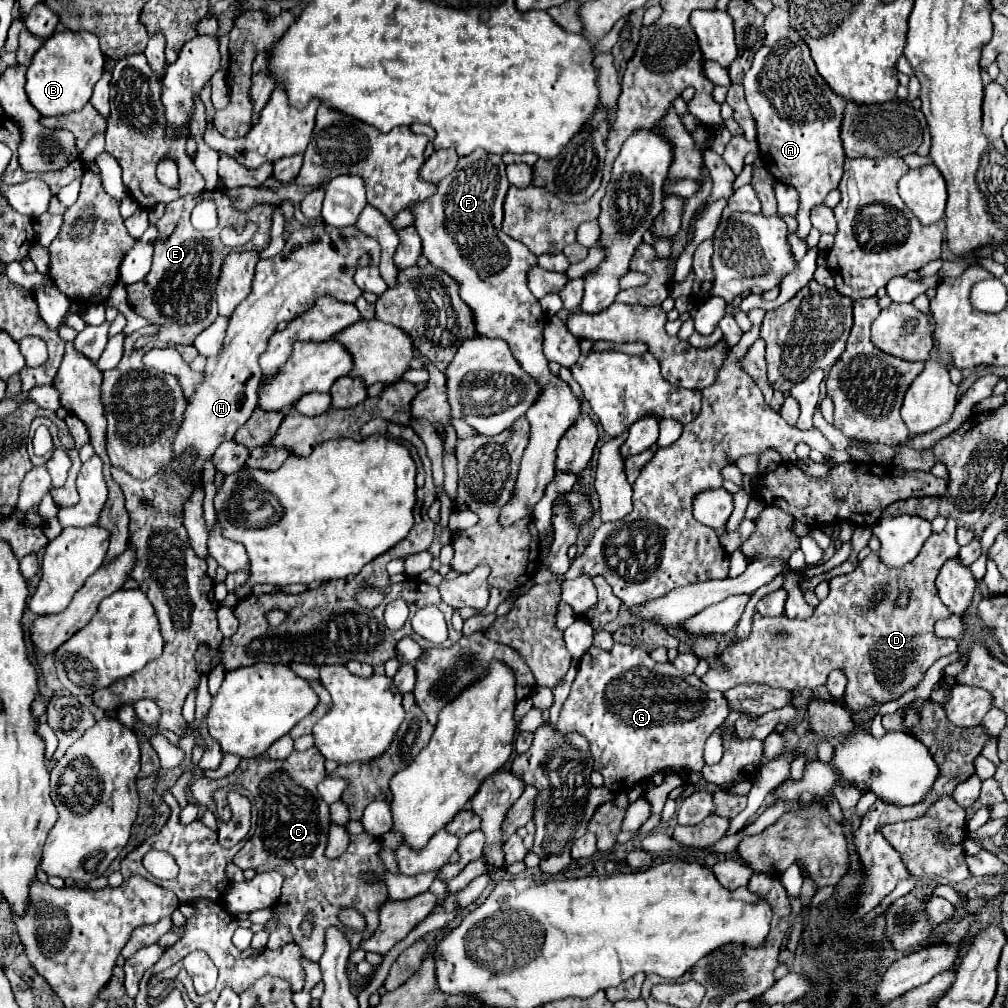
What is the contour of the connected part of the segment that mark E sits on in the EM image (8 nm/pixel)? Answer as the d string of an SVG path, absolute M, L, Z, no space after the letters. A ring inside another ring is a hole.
M202 190L198 194L188 194L188 196L180 196L180 198L172 200L166 206L164 216L156 222L158 238L152 244L154 246L154 262L152 262L150 274L144 280L126 286L130 308L138 316L146 318L150 324L158 326L158 334L156 334L158 340L172 342L172 344L192 344L192 340L202 330L206 330L216 318L216 302L214 302L214 292L210 290L210 286L214 286L218 268L222 268L224 258L230 252L240 252L240 250L246 252L246 250L266 248L270 242L272 214L274 214L272 206L256 206L256 208L248 210L246 214L242 214L242 220L254 222L258 226L258 230L254 232L254 236L248 244L244 244L240 248L230 248L220 242L220 230L224 226L230 226L232 222L236 222L232 218L240 218L240 212L236 212L232 208L228 194ZM202 200L212 200L216 204L216 210L218 210L218 216L222 222L220 228L210 230L210 232L200 232L190 224L190 212ZM206 252L208 252L210 264L206 264ZM182 314L190 314L190 316L184 320Z

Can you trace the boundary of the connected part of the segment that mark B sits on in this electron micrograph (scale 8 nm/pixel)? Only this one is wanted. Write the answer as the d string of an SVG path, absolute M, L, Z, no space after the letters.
M86 30L80 32L56 32L34 54L26 74L26 94L32 106L42 116L58 116L76 112L88 104L94 84L104 72L104 54L98 44L98 36Z

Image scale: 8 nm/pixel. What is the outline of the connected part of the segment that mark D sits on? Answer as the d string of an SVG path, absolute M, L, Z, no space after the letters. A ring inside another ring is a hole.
M948 518L946 528L932 534L916 560L902 568L888 568L876 552L870 552L854 572L830 580L828 598L816 606L808 620L790 620L786 616L768 618L756 612L748 638L728 646L718 656L724 670L718 672L710 668L700 680L720 692L739 684L763 684L798 692L805 688L816 690L826 683L832 670L842 668L848 676L844 702L850 712L900 698L924 678L926 670L938 658L952 654L956 648L954 638L938 638L934 634L936 620L950 618L950 612L940 604L938 592L932 592L938 570L956 552L954 518ZM884 580L888 580L888 596L878 606L872 606L868 596L872 596ZM902 588L910 590L906 608L896 606Z

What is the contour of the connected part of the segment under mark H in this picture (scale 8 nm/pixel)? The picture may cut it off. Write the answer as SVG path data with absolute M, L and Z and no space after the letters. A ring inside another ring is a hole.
M310 222L310 224L300 226L298 230L294 230L286 238L286 246L280 254L276 254L274 258L268 258L268 260L260 260L256 264L252 292L250 292L248 300L242 300L238 304L238 308L232 312L220 352L206 360L204 380L196 384L194 394L188 398L184 420L182 420L182 424L180 424L176 436L174 436L172 458L170 458L168 464L164 464L160 468L160 472L176 474L180 480L194 486L194 480L202 476L204 464L212 458L216 448L224 440L232 440L236 430L244 422L248 422L248 418L256 410L256 392L258 392L258 384L260 384L260 378L262 378L258 358L266 350L268 338L272 336L272 332L276 332L276 326L284 320L296 318L296 314L300 314L300 312L304 312L306 308L312 306L312 300L316 300L318 296L324 296L324 294L334 296L340 302L354 302L358 296L362 296L362 290L354 284L354 272L362 266L378 266L378 264L380 264L380 244L378 244L376 238L366 236L356 226L336 228L336 226L330 226L326 222ZM188 454L192 456L192 462L180 464L180 460Z

